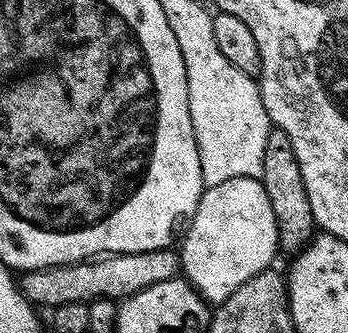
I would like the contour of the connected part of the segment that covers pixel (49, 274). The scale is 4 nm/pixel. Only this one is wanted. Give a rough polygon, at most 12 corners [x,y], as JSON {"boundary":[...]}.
{"boundary":[[166,248],[27,270],[34,307],[130,298],[179,274]]}

